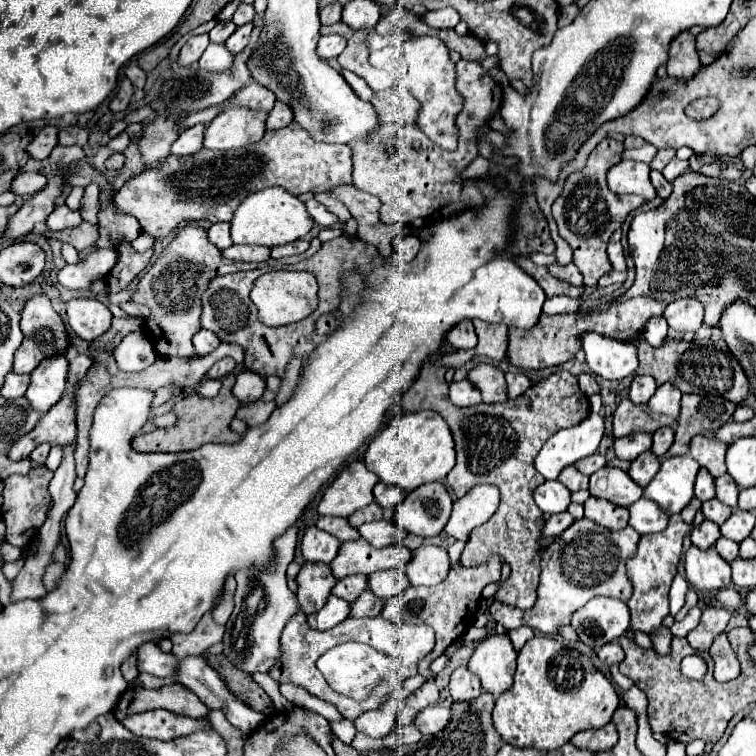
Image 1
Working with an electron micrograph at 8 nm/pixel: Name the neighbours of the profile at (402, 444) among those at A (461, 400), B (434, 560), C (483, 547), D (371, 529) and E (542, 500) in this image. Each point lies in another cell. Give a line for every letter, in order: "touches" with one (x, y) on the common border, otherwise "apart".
A: apart
B: apart
C: touches (452, 437)
D: apart
E: apart

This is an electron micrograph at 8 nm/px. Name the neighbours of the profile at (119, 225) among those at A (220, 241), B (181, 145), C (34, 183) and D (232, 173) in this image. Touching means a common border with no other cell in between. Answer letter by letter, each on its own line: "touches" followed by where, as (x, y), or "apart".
A: apart
B: apart
C: apart
D: touches (128, 214)

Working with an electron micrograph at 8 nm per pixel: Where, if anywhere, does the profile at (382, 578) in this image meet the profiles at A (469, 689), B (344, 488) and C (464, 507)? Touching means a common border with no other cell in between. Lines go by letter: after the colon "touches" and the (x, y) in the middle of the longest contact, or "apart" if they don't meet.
A: apart
B: apart
C: apart

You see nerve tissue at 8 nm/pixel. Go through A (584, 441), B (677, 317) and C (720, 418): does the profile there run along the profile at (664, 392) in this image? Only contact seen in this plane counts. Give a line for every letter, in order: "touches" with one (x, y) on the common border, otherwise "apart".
A: apart
B: apart
C: touches (680, 407)

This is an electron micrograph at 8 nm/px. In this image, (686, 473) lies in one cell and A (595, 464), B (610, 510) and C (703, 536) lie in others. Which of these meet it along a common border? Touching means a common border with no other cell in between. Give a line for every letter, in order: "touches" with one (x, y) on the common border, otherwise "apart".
A: apart
B: apart
C: apart

